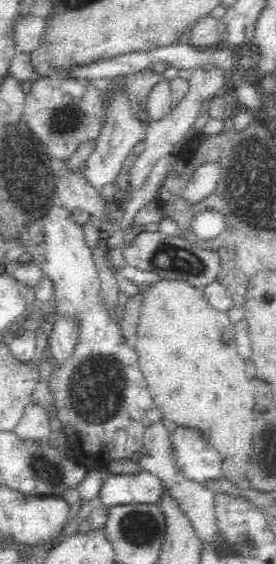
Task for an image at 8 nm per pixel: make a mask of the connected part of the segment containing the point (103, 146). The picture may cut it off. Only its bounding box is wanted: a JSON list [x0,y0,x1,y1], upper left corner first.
[83,98,147,191]

